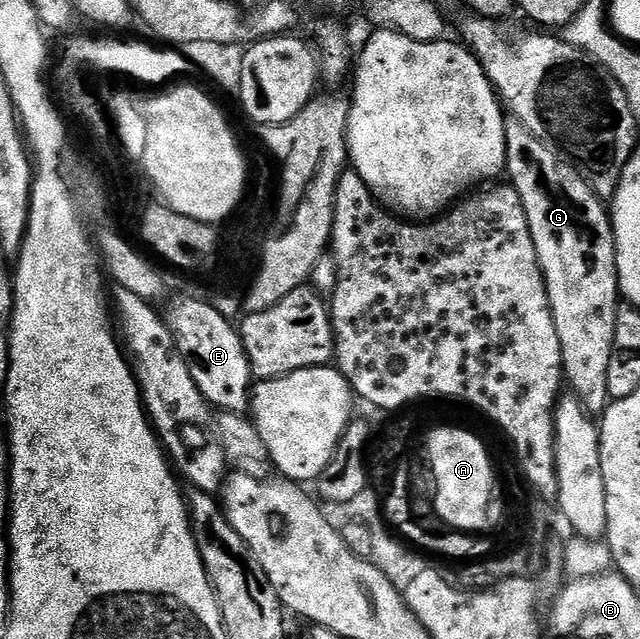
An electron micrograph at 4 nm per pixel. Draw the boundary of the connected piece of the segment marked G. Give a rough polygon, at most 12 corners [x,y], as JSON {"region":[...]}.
{"region":[[517,120],[506,176],[589,414],[610,403],[618,289],[609,209]]}

